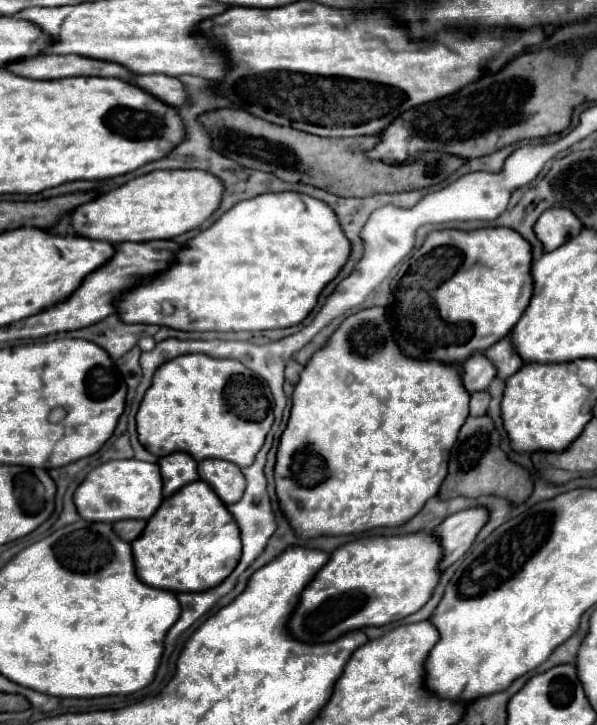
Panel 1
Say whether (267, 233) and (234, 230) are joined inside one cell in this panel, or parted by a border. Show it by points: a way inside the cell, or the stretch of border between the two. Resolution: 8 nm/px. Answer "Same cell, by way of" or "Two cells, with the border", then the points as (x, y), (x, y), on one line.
Same cell, by way of (271, 229), (266, 221)

